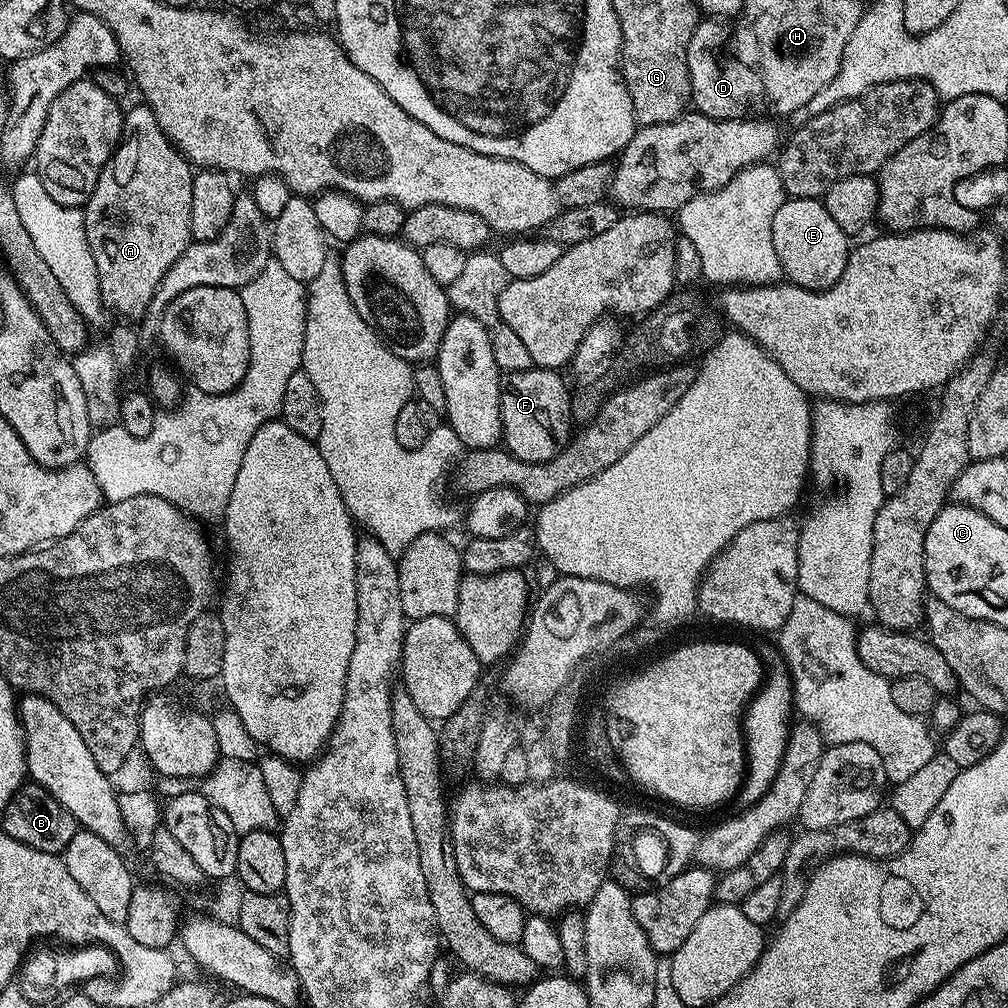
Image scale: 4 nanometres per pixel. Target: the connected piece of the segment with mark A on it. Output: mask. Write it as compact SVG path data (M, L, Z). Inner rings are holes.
M143 102L137 104L137 108L124 112L120 143L112 151L87 204L82 208L90 254L94 254L94 266L98 266L98 286L104 307L109 313L117 312L128 322L147 316L150 298L154 298L154 290L158 290L162 278L166 278L166 270L170 270L170 266L178 262L178 254L193 243L190 230L193 165L173 146L170 138L166 138L152 109Z

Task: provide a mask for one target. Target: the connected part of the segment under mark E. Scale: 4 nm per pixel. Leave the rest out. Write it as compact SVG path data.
M788 198L782 206L778 206L778 214L774 214L774 250L778 250L778 262L782 266L784 276L799 288L809 288L812 292L825 292L838 278L842 278L842 270L846 270L850 237L830 218L826 206L820 200L810 198Z

